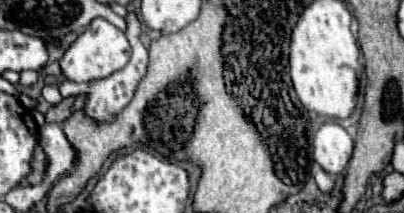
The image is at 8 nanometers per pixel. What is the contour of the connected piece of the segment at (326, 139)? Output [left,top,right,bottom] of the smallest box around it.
[315,123,353,175]

